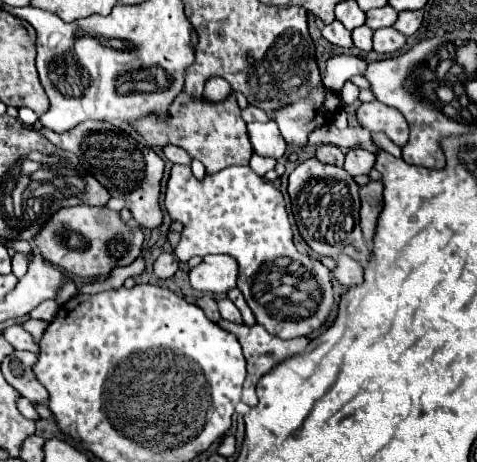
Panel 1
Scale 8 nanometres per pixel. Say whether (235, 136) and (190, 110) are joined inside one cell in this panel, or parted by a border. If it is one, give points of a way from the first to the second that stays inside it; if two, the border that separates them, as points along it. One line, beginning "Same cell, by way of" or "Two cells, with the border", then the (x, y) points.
Same cell, by way of (218, 122)

